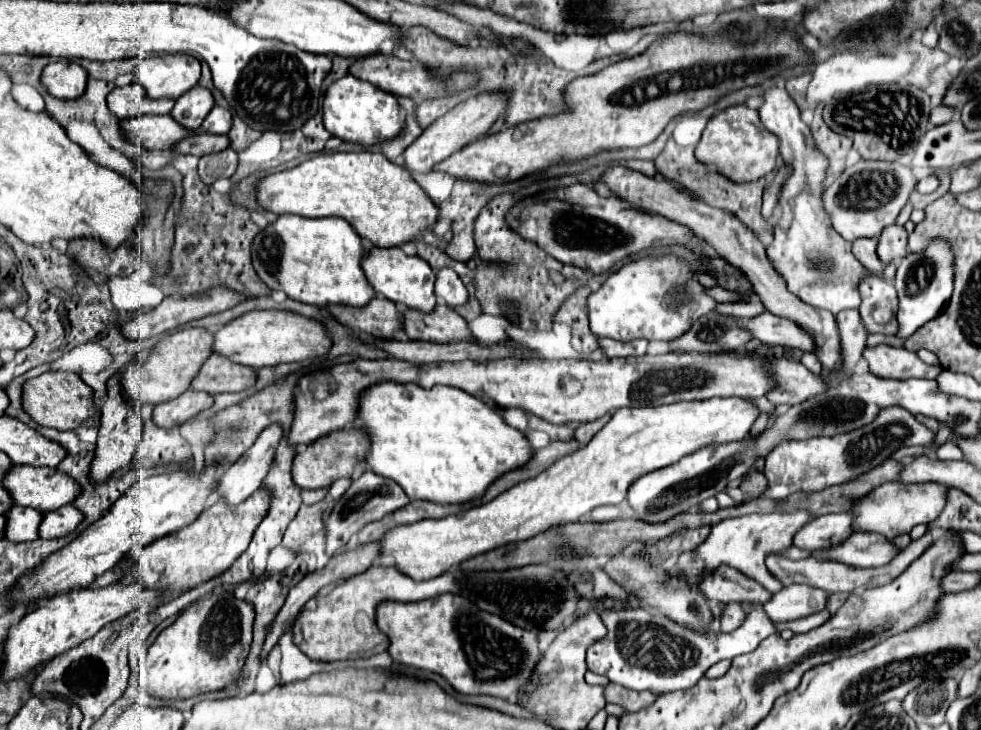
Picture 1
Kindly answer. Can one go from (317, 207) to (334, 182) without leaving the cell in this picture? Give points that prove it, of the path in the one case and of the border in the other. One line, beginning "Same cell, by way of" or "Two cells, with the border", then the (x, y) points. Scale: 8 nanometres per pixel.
Same cell, by way of (315, 200)

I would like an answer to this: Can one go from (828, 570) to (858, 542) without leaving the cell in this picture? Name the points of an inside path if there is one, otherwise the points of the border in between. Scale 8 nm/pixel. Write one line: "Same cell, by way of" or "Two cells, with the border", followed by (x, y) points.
Two cells, with the border (812, 556), (829, 558), (833, 561), (840, 561), (841, 563), (860, 568), (882, 567), (894, 561), (894, 559)

